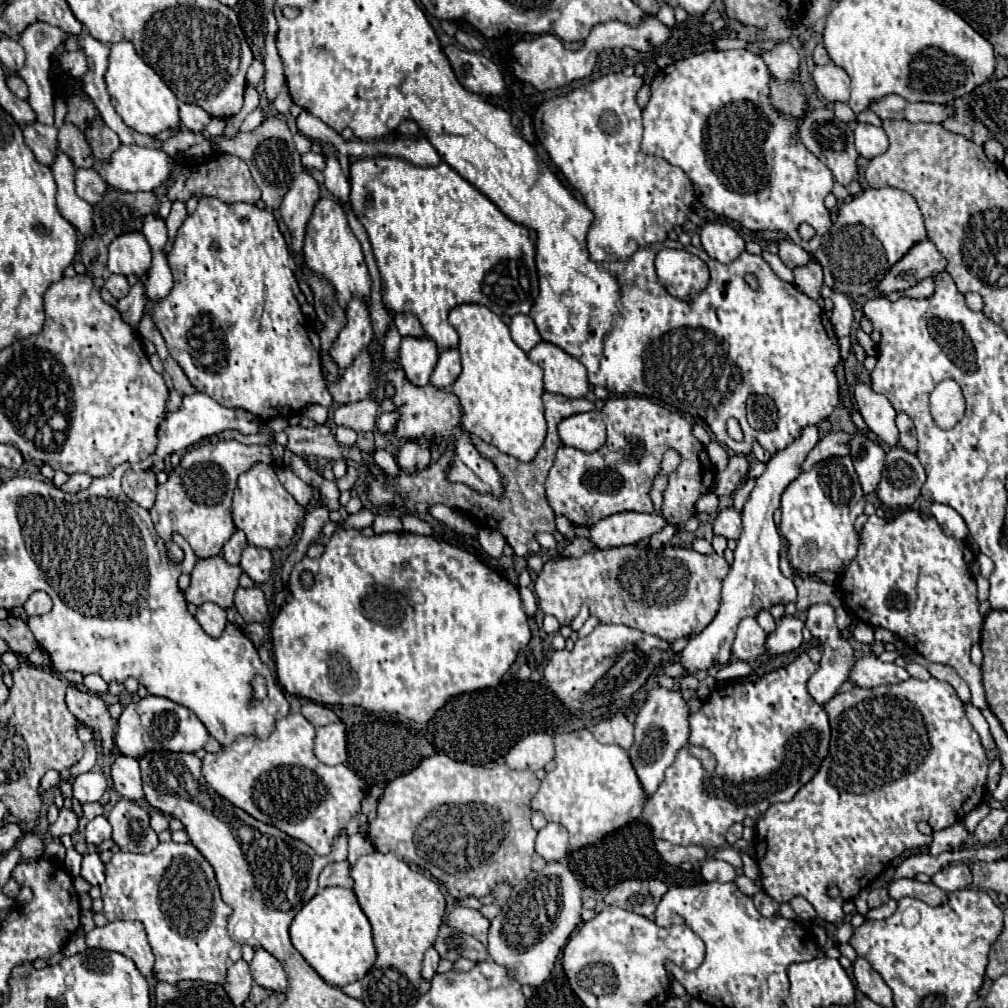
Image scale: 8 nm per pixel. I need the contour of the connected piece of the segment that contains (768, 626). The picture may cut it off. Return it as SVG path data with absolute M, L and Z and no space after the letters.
M769 611L759 613L759 615L757 615L757 623L761 625L761 629L763 629L767 635L773 635L773 631L775 631L775 621L773 621L773 617L771 617Z

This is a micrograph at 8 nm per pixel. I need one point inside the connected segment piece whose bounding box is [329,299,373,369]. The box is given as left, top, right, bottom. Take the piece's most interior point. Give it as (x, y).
(356, 335)

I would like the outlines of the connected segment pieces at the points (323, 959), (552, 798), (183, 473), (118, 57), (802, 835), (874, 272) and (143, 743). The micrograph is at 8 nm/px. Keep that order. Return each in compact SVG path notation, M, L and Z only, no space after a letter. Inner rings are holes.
M325 887L321 889L303 909L295 915L291 923L291 943L303 955L303 959L329 983L335 987L345 987L359 981L375 963L375 947L371 923L357 903L351 889Z
M589 729L555 735L555 769L545 775L539 791L529 801L531 811L541 811L547 821L559 823L569 831L573 849L593 845L605 835L639 819L647 793L619 745L599 743Z
M205 441L191 447L191 451L185 453L181 463L169 473L167 481L157 487L157 499L149 511L155 523L155 531L159 533L159 537L171 537L171 533L181 533L189 541L199 559L219 555L223 545L229 541L231 533L235 533L235 525L231 521L231 497L239 473L245 473L255 463L271 461L273 461L271 449L265 445L241 445L237 441Z
M121 41L111 45L109 53L109 67L105 73L107 91L111 95L111 103L121 119L135 129L137 133L157 135L167 129L179 127L179 113L177 113L177 97L165 85L165 81L137 55L135 47L129 41Z
M911 677L911 679L903 681L903 683L897 683L897 685L879 685L875 689L859 689L859 687L853 687L851 691L841 693L841 695L835 695L833 699L829 699L823 705L823 709L825 709L825 713L829 717L829 725L831 725L831 743L829 743L827 757L823 759L823 763L821 763L819 771L813 775L813 779L807 785L803 785L791 801L771 805L757 819L757 825L755 825L757 839L753 841L753 847L755 847L757 865L761 869L763 891L769 897L773 897L777 903L783 903L783 901L791 901L793 897L801 895L801 897L805 897L815 907L817 917L821 921L839 925L839 923L843 923L843 917L845 917L845 913L841 909L843 907L843 901L855 899L857 893L861 889L867 889L877 877L881 877L881 873L885 871L885 867L895 857L899 857L903 851L913 849L913 847L931 845L931 837L917 831L917 821L927 821L933 831L941 831L941 829L947 829L947 827L959 823L973 807L977 807L983 801L985 777L987 777L989 761L985 757L985 751L983 751L983 745L979 741L977 731L973 729L973 725L969 723L969 719L965 715L963 701L957 697L955 689L949 683L939 681L935 677L931 677L927 681L919 681L919 679L913 679ZM829 885L837 885L839 887L839 891L841 891L839 897L835 897L835 899L829 897L829 893L827 893Z
M869 187L839 207L837 219L823 235L813 259L821 263L829 289L845 295L869 295L885 277L885 255L887 267L893 267L911 245L923 241L923 237L927 237L927 231L921 211L907 191L895 187Z
M149 695L137 703L129 703L123 709L115 731L117 749L123 755L131 755L131 757L139 757L139 753L149 753L151 749L193 753L205 747L207 739L209 739L209 731L193 711L165 697L155 697L155 695Z

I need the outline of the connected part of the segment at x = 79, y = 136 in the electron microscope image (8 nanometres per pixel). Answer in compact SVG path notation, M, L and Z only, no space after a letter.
M63 123L59 127L59 147L73 159L77 167L93 167L95 159L91 157L91 149L87 149L87 141L83 141L83 133L73 123Z

